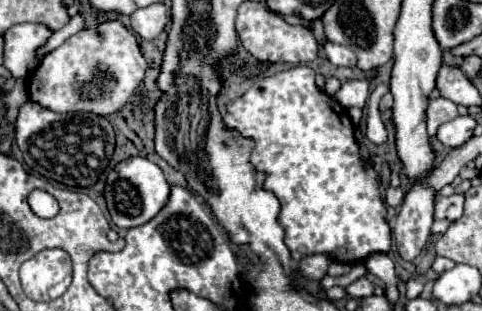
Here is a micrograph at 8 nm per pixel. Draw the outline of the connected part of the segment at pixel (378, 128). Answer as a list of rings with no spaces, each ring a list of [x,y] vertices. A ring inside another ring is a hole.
[[[379,83],[373,89],[373,93],[369,95],[369,103],[367,103],[367,127],[365,127],[365,135],[375,145],[387,141],[387,129],[385,129],[385,123],[381,121],[381,115],[379,115],[379,101],[381,101],[381,97],[387,91],[389,91],[389,83]]]

